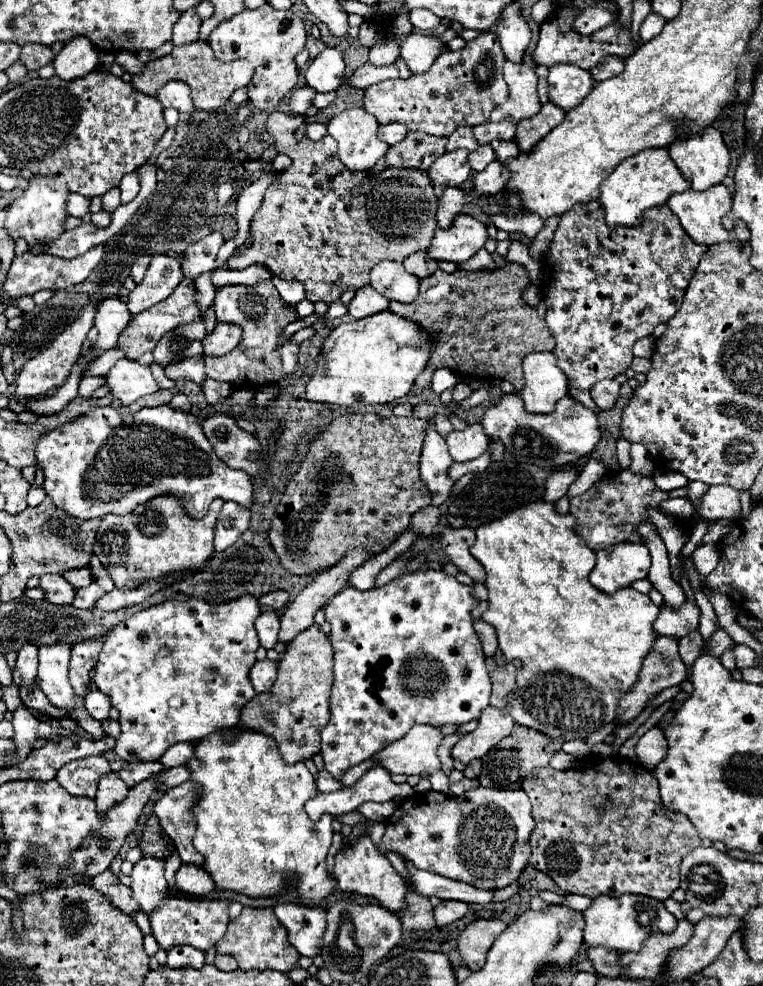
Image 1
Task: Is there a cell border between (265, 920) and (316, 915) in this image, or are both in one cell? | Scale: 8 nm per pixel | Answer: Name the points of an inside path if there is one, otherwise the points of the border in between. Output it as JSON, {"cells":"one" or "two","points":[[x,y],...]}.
{"cells":"two","points":[[272,908],[275,911],[275,916],[287,929],[289,942],[295,946],[301,953],[301,956]]}

